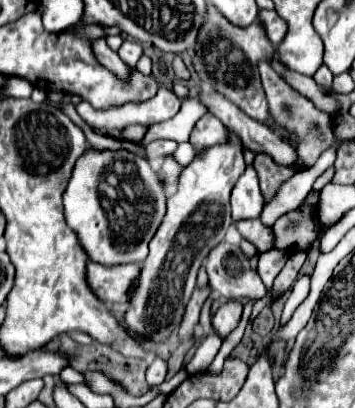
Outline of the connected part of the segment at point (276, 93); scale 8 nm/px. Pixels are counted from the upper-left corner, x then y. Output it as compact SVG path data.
M267 61L259 63L259 73L261 73L261 83L263 89L267 93L267 101L269 101L269 109L271 109L271 117L275 119L277 125L283 125L287 129L291 129L293 133L297 133L301 137L299 143L295 143L295 149L299 149L299 157L303 157L303 161L307 161L307 165L315 165L315 161L319 159L319 155L333 143L333 129L331 129L331 117L321 113L319 109L315 109L315 105L305 99L303 95L299 95L293 87L289 87Z

